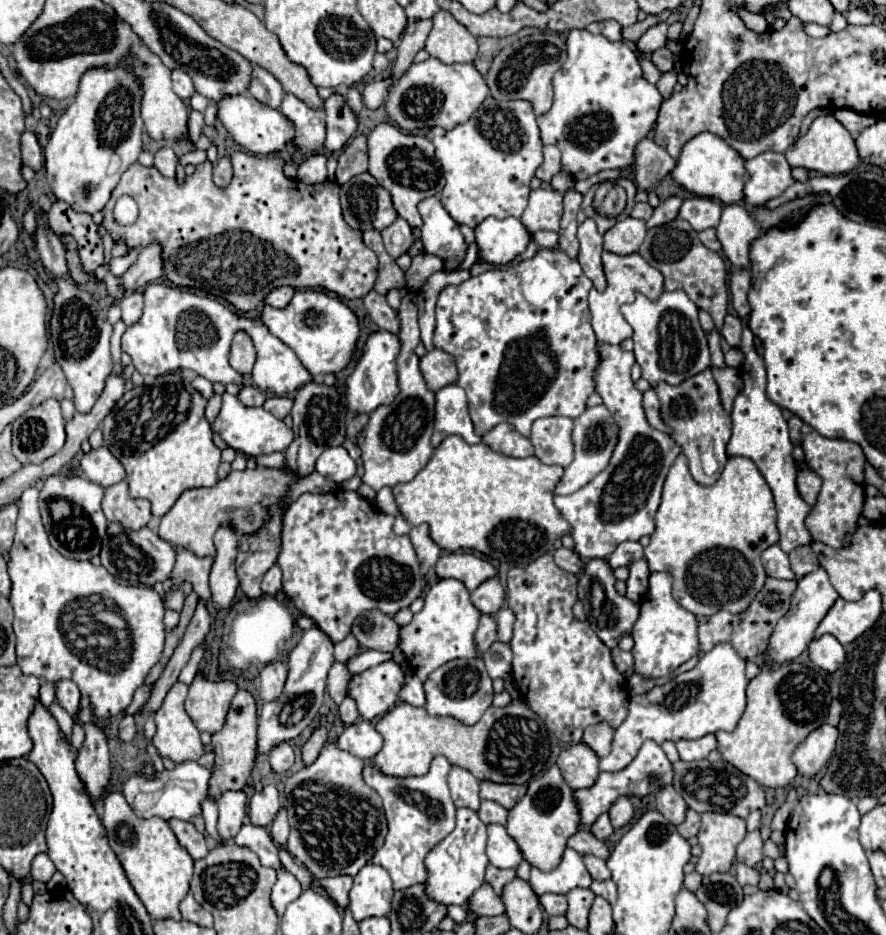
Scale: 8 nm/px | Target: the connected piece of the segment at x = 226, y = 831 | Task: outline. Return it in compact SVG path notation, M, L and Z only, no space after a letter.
M225 792L219 802L219 822L217 822L217 832L219 836L227 842L237 836L237 832L243 826L243 816L247 812L247 796L245 792Z

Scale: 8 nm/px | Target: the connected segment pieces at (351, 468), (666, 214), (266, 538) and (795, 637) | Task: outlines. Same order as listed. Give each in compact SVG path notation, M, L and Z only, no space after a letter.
M335 446L335 448L327 448L317 458L315 470L321 476L339 484L339 482L345 482L345 480L353 478L355 472L357 472L357 466L355 466L353 458L347 454L347 450L343 446Z
M671 196L671 198L667 198L665 202L661 202L661 204L655 208L653 216L645 222L647 228L655 228L655 226L659 226L659 224L671 222L671 220L677 216L677 212L679 212L681 202L683 202L683 200L677 198L677 196Z
M273 506L273 518L259 528L255 534L239 538L239 554L237 554L237 576L241 582L241 590L249 598L263 596L261 580L265 572L277 562L277 554L281 548L279 532L281 532L281 516L283 510Z
M820 567L799 579L791 598L789 612L777 622L773 636L769 638L769 648L765 650L765 660L767 660L765 664L771 666L771 664L783 664L783 662L795 660L807 648L807 644L813 640L817 624L823 620L823 616L827 614L827 610L833 606L833 602L837 598L839 598L839 594L831 586L829 576L823 568Z

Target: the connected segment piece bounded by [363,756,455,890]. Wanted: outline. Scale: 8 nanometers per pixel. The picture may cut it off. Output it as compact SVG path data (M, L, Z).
M435 756L431 762L431 770L423 776L385 776L373 766L373 758L365 762L363 780L371 786L383 800L383 808L387 810L387 826L389 832L385 836L385 844L375 852L371 864L383 866L391 880L393 890L405 890L413 884L423 884L427 878L425 872L425 856L433 850L445 836L449 836L455 828L455 804L449 794L447 776L451 764L445 756Z

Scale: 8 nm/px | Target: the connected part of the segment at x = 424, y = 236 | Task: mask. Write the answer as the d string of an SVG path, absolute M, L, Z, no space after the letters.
M437 196L419 202L419 212L423 218L421 240L423 250L445 262L447 270L457 270L465 258L467 242L459 230L459 224L449 216Z

